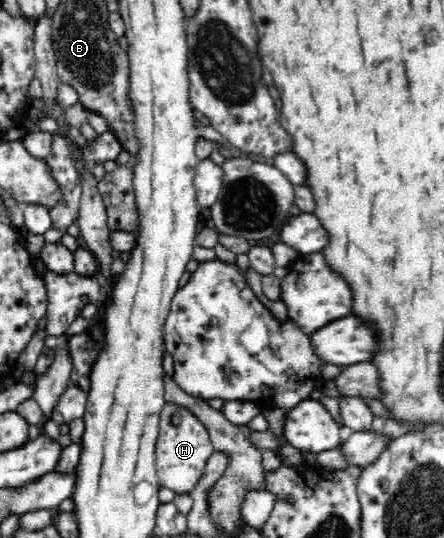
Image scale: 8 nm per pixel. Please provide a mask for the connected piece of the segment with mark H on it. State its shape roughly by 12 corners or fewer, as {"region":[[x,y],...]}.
{"region":[[165,403],[154,454],[160,486],[190,493],[214,453],[206,426]]}

